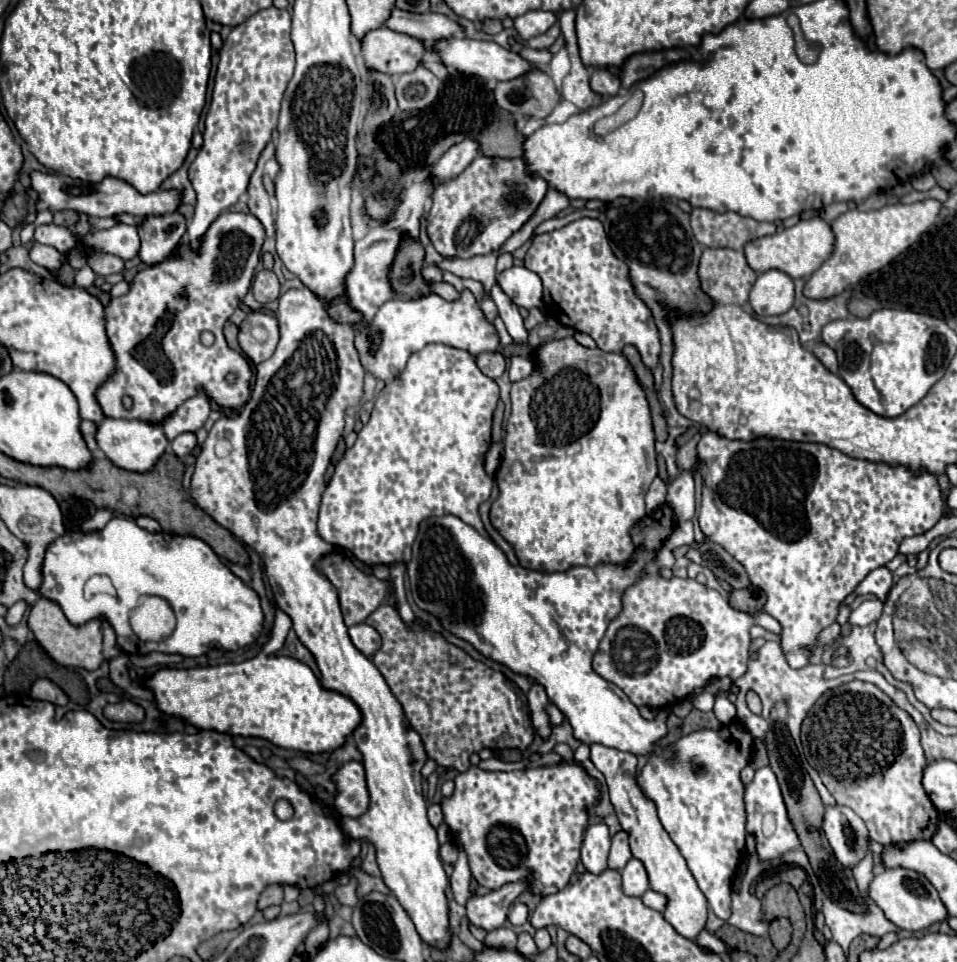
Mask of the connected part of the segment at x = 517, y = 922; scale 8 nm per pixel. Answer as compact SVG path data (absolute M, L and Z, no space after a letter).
M515 902L511 908L509 908L509 922L513 924L513 926L521 926L521 924L525 924L527 922L527 918L529 918L529 908L523 904L523 902Z

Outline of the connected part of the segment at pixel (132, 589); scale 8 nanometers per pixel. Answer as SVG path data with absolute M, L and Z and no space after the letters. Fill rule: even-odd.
M115 516L103 530L97 532L67 532L55 538L41 566L43 582L39 594L63 610L65 618L75 624L105 620L117 634L117 646L125 654L149 654L153 650L165 654L201 656L211 648L239 650L257 640L263 626L259 596L243 584L203 542L193 536L177 536L165 532L147 532L133 518ZM95 574L105 574L113 580L119 600L113 598L83 598L83 584ZM141 594L165 598L175 616L177 628L161 642L141 642L129 626L129 612Z

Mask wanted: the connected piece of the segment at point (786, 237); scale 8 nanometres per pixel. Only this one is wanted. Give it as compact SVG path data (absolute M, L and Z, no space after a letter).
M813 216L813 218L801 220L795 226L785 228L773 236L763 236L763 238L747 242L743 248L743 254L745 254L747 264L757 274L767 272L767 270L781 270L791 278L805 278L805 276L811 276L831 256L833 242L835 242L835 238L833 238L831 226L823 218Z

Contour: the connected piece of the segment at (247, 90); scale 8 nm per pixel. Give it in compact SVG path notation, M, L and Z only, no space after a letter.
M275 6L261 10L247 22L235 26L223 42L213 98L205 118L205 142L189 166L189 180L197 192L195 216L187 228L191 248L197 248L205 228L247 190L257 158L277 126L279 104L293 76L293 68L295 50L291 42L291 16L287 10Z

